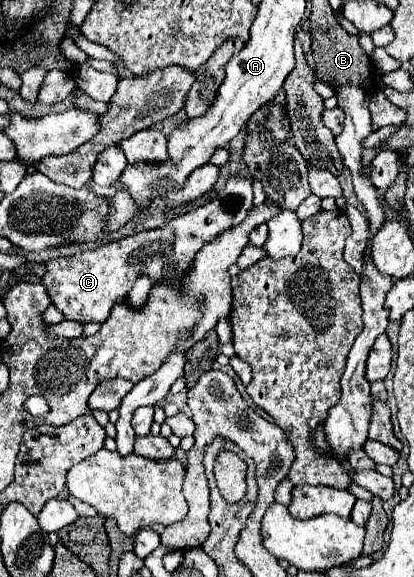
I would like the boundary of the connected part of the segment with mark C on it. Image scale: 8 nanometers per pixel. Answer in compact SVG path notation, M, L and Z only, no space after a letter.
M232 175L228 177L228 183L218 193L218 197L208 201L204 207L166 221L162 227L112 241L108 245L88 249L72 257L58 257L48 261L48 271L42 277L42 283L48 289L52 303L64 313L66 319L78 323L104 323L110 315L110 309L116 303L122 303L124 295L128 295L128 289L124 289L124 285L134 285L140 275L148 275L152 283L180 283L180 279L192 267L192 261L202 245L242 223L250 209L252 181L242 179L240 175Z

